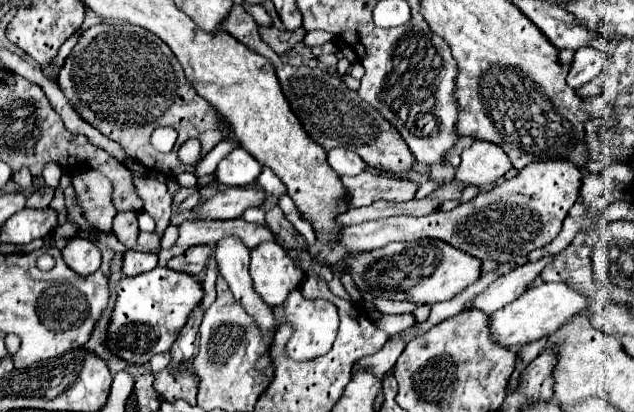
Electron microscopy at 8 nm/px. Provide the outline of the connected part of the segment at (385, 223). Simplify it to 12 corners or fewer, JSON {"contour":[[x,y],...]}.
{"contour":[[537,161],[445,213],[343,227],[349,253],[443,239],[481,261],[545,247],[583,171]]}

